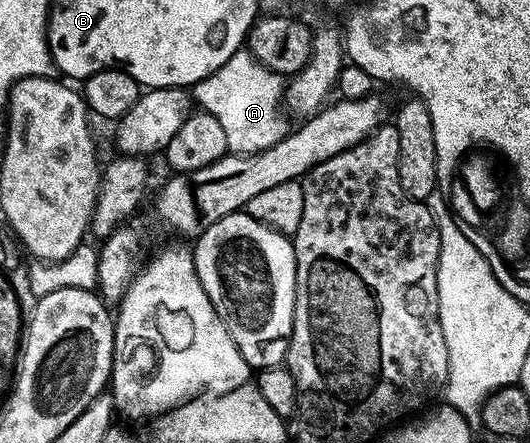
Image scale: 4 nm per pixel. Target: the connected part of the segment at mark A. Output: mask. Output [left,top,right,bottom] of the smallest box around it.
[191,47,291,155]

